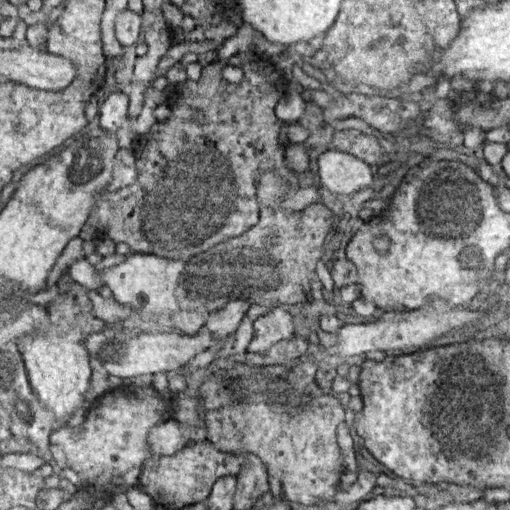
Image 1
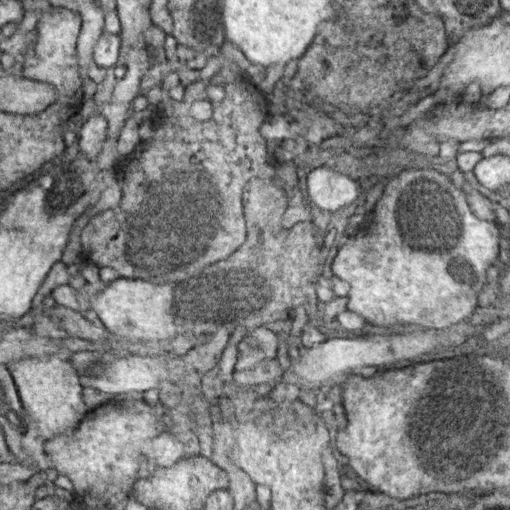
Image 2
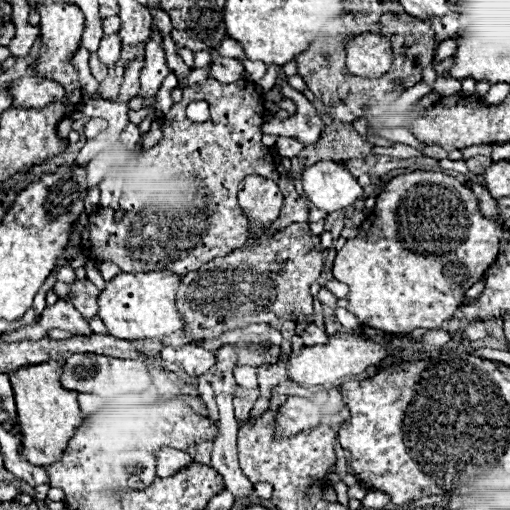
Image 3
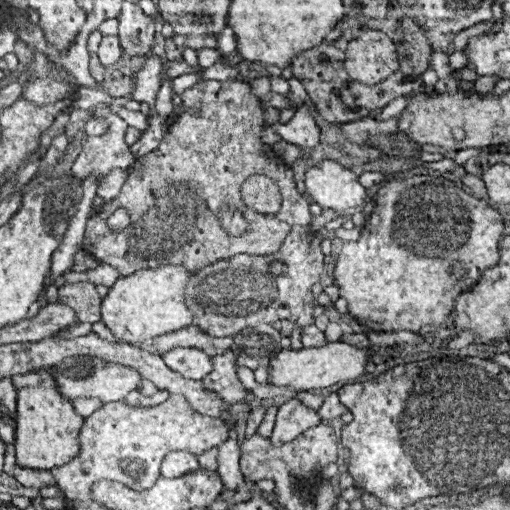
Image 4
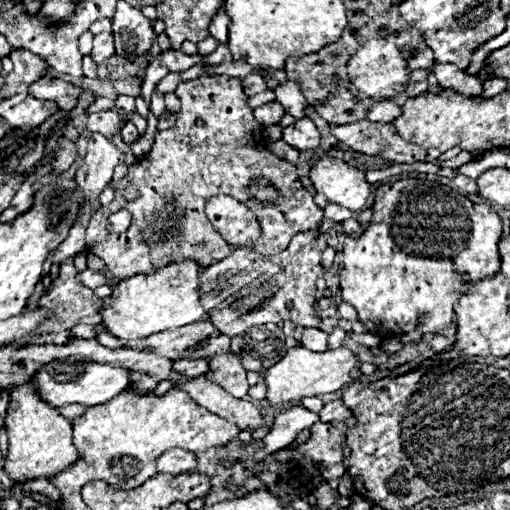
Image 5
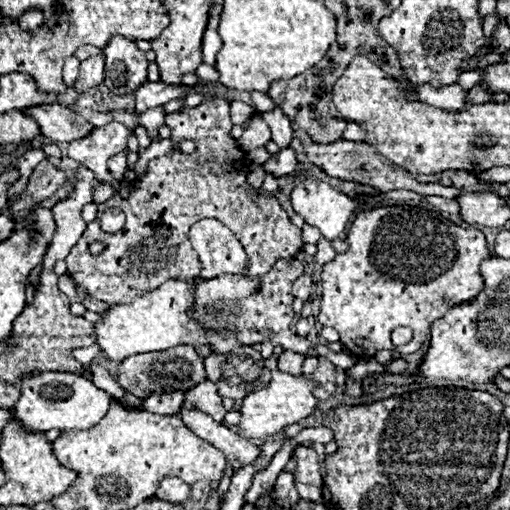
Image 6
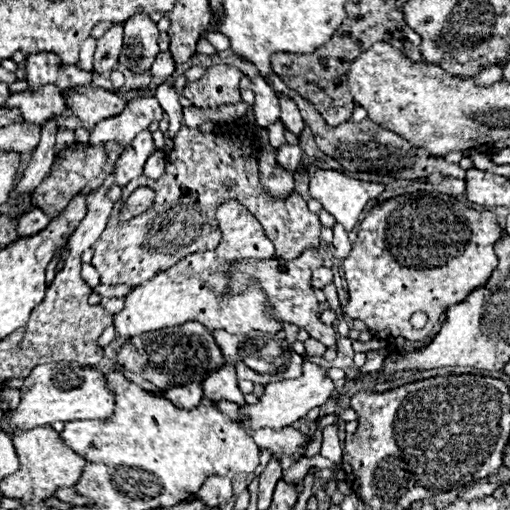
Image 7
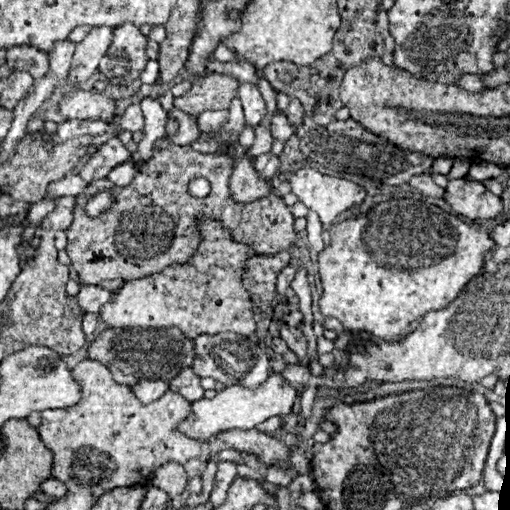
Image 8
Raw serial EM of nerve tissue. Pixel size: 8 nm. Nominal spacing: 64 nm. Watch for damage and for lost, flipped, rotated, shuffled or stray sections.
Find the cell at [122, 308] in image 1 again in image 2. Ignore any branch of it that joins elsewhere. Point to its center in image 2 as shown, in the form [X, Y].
[76, 323]

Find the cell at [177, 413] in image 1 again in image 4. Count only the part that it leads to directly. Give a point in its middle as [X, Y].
[303, 460]

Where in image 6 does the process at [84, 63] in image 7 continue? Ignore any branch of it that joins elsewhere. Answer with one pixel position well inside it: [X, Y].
[72, 67]

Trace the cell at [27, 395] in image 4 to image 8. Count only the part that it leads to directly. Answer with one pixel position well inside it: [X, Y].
[16, 477]

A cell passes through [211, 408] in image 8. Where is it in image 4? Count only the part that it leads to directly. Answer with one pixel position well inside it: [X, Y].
[313, 368]

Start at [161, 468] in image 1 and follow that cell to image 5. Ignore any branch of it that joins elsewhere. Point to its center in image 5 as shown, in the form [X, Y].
[145, 507]

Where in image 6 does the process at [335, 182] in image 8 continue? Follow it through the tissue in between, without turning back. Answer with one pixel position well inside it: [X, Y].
[325, 208]

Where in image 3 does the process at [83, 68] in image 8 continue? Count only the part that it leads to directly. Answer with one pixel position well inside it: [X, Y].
[110, 46]

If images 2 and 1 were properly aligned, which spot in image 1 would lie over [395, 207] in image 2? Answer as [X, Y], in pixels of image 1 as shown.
[415, 195]

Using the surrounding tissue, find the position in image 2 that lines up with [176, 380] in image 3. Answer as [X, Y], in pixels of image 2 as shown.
[180, 381]

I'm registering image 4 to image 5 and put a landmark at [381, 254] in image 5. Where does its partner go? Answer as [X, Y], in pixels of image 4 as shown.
[379, 254]

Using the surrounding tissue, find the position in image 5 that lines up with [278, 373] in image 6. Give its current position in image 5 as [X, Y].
[300, 351]

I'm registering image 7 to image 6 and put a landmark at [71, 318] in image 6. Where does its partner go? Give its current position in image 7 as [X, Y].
[86, 306]

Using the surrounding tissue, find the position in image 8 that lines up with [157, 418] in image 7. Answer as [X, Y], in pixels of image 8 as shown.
[121, 403]

